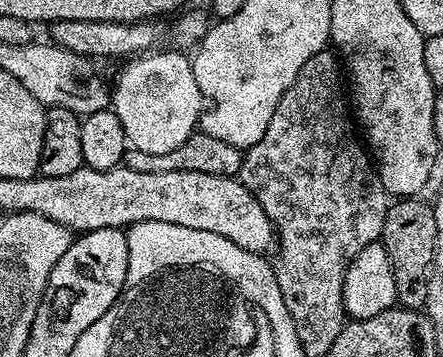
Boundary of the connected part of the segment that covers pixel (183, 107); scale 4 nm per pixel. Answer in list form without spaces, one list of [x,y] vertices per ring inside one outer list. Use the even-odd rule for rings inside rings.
[[[155,51],[126,62],[111,87],[111,107],[121,121],[127,142],[139,151],[165,154],[196,132],[205,98],[193,75],[190,58],[181,51]]]

